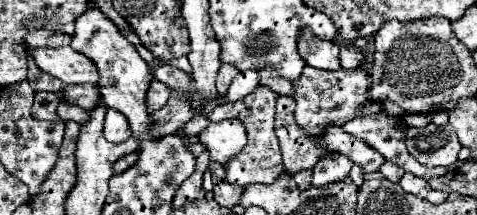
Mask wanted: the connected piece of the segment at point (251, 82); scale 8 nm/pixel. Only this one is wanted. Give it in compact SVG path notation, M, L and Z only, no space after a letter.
M247 70L247 72L239 72L235 76L235 80L231 82L227 94L217 94L217 104L225 104L225 102L237 102L241 98L245 98L247 94L251 94L255 88L259 86L259 76L255 70Z

